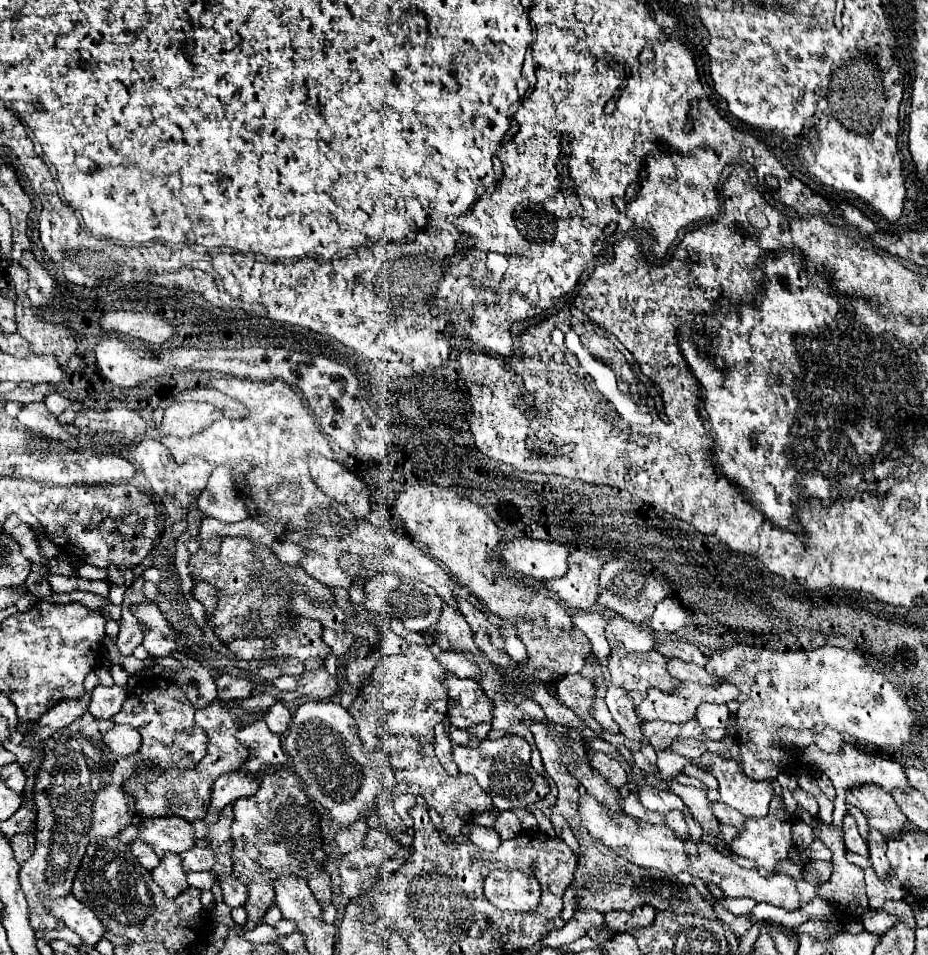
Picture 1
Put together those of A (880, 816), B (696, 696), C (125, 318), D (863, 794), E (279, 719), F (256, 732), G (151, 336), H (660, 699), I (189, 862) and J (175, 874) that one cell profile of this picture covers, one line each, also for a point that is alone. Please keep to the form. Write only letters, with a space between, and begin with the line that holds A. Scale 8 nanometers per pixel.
A D
B H
C G
E
F
I
J

